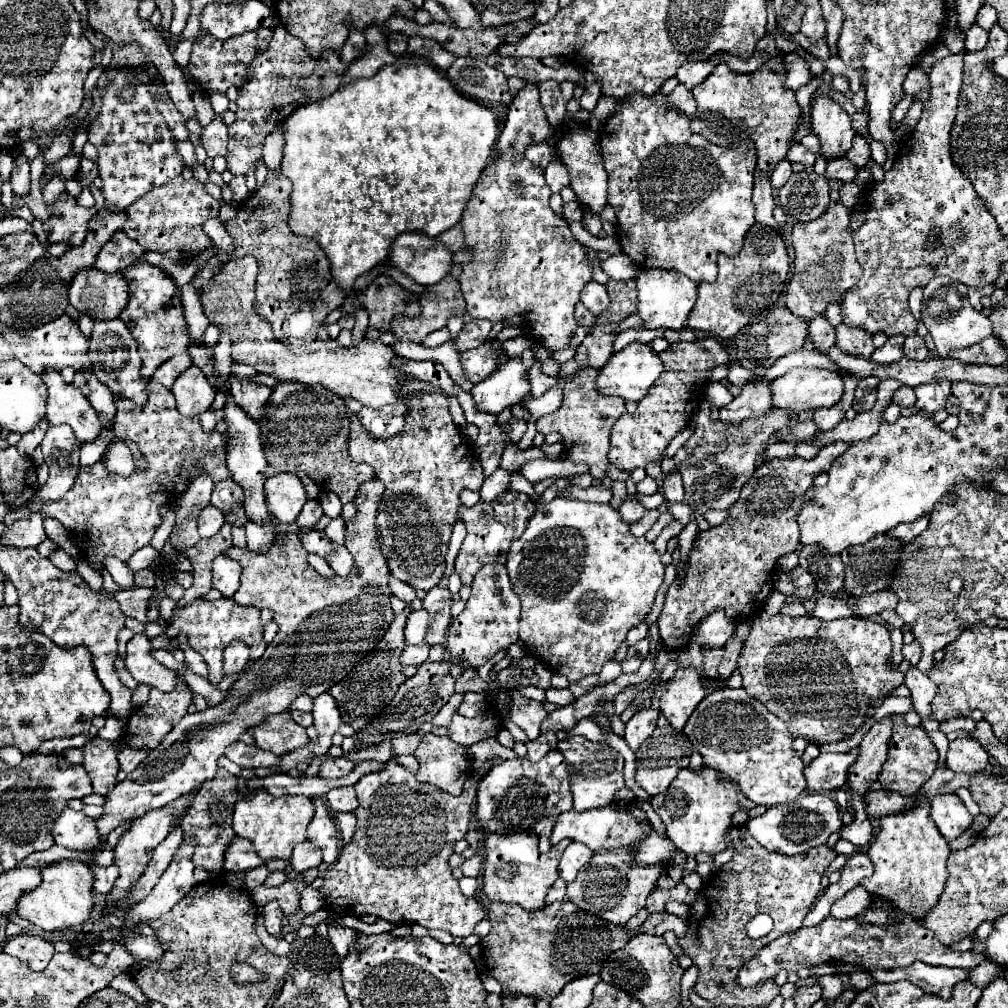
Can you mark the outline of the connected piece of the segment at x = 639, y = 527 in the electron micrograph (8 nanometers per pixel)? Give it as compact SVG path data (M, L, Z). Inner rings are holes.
M648 511L648 515L644 515L640 521L636 521L636 523L630 527L630 531L632 531L636 537L644 537L646 531L658 521L658 517L660 517L658 511Z

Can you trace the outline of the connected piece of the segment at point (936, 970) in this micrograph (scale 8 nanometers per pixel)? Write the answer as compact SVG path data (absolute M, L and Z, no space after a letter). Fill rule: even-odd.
M922 961L912 963L910 967L894 967L894 969L868 969L870 977L876 983L896 983L910 981L918 985L924 993L948 999L952 987L964 979L968 979L968 971L942 967L942 965L926 965Z

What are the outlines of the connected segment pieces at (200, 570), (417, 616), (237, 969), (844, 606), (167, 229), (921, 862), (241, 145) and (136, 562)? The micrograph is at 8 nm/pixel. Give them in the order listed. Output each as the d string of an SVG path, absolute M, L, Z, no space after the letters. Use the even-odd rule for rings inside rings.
M224 523L224 527L210 539L200 539L194 547L186 549L186 557L190 559L194 567L194 585L186 589L184 601L192 601L198 597L204 597L212 589L212 561L216 555L224 553L226 549L232 547L232 535L230 535L232 525Z
M418 609L410 613L404 631L408 645L418 645L424 641L424 635L428 631L428 621L430 621L430 613L426 609Z
M234 963L230 975L238 985L252 985L252 983L260 983L265 979L262 973L248 963Z
M818 597L816 599L816 607L808 613L808 615L814 615L822 621L832 621L832 619L840 619L840 617L852 617L852 609L848 607L850 603L840 599L840 597Z
M184 177L170 179L164 187L148 191L128 207L128 221L124 223L124 233L136 239L146 251L158 251L176 262L192 261L194 257L212 243L202 231L202 223L208 217L216 217L220 203L210 197L198 179L186 181Z
M948 769L936 771L930 777L930 781L924 783L922 789L916 793L916 803L908 811L900 811L896 815L888 815L888 817L878 819L878 831L876 831L874 839L870 841L870 847L866 851L866 855L870 857L870 861L876 867L876 873L862 881L862 887L868 893L878 895L878 897L888 897L888 899L892 899L892 903L896 903L896 907L900 911L908 911L910 915L916 915L916 917L924 915L924 911L928 911L928 909L932 909L932 905L936 905L940 893L944 891L944 881L948 877L946 859L950 855L950 847L948 847L948 841L942 839L938 827L930 819L930 801L936 795L950 793L952 789L958 789L958 787L966 787L966 775L956 775Z
M282 25L274 27L274 41L262 55L256 55L252 65L248 67L250 81L242 85L238 91L238 111L236 121L230 125L228 135L228 169L234 175L250 175L254 173L254 161L262 157L264 137L300 105L320 101L332 95L340 85L340 75L346 71L346 65L340 63L340 55L334 51L324 51L320 57L306 55L306 47L302 47L300 39L290 35ZM292 97L292 99L290 99ZM274 99L274 101L272 101ZM278 99L278 103L276 103Z
M148 545L148 547L142 547L142 549L128 561L128 565L130 565L130 569L132 569L134 573L138 573L140 569L150 567L150 563L152 563L156 557L158 557L158 551L156 551L152 545Z

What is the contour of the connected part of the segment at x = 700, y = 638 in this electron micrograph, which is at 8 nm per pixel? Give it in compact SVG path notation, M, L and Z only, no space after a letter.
M714 611L710 617L704 619L704 623L696 627L694 641L700 647L708 647L708 649L724 647L724 643L732 637L734 629L736 629L734 619L728 619L724 611Z

